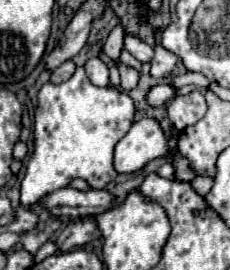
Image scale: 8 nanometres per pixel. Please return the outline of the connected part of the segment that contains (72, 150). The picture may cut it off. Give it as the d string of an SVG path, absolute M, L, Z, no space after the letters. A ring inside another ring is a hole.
M78 67L76 73L60 85L46 83L38 93L38 107L34 115L34 151L26 161L26 175L20 187L22 207L30 209L34 205L40 205L40 201L48 193L68 187L72 179L86 179L92 189L104 189L118 175L116 169L112 167L112 153L114 145L130 129L132 119L134 119L134 103L128 97L128 93L120 93L114 87L102 89L92 85L82 67Z

